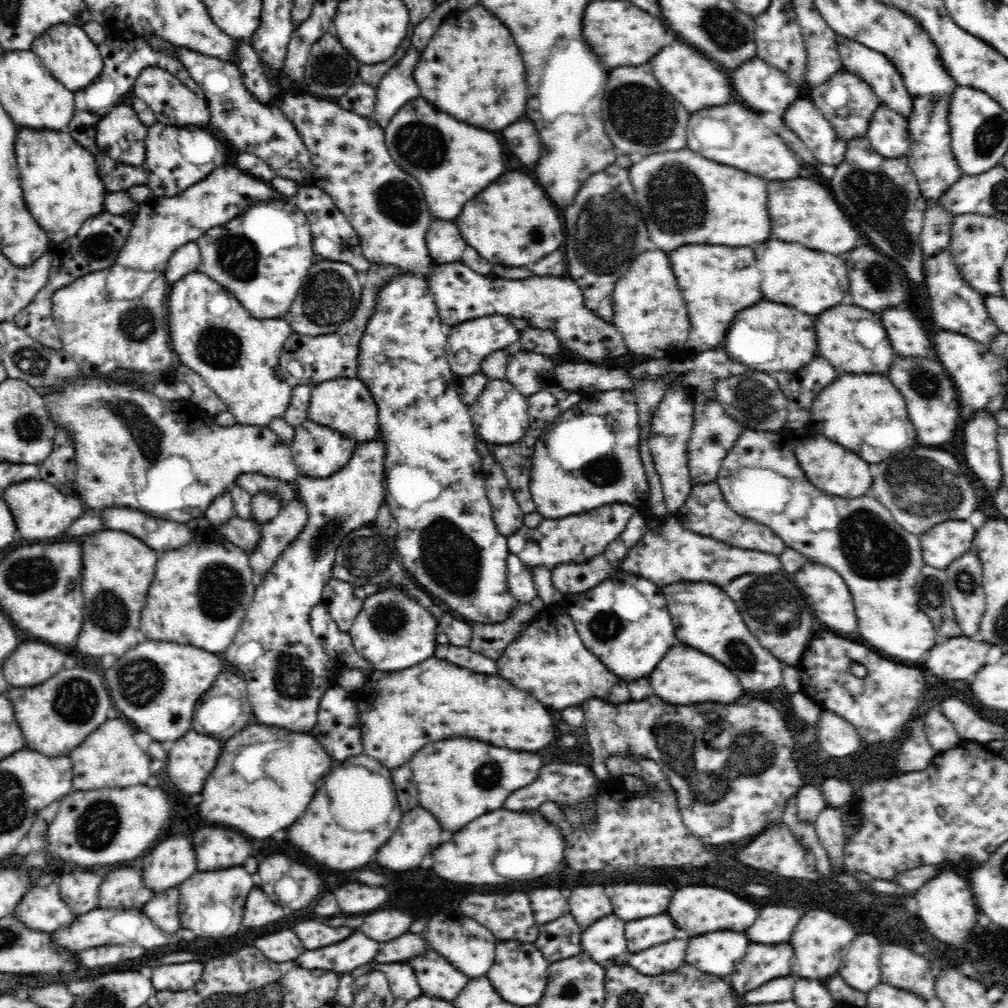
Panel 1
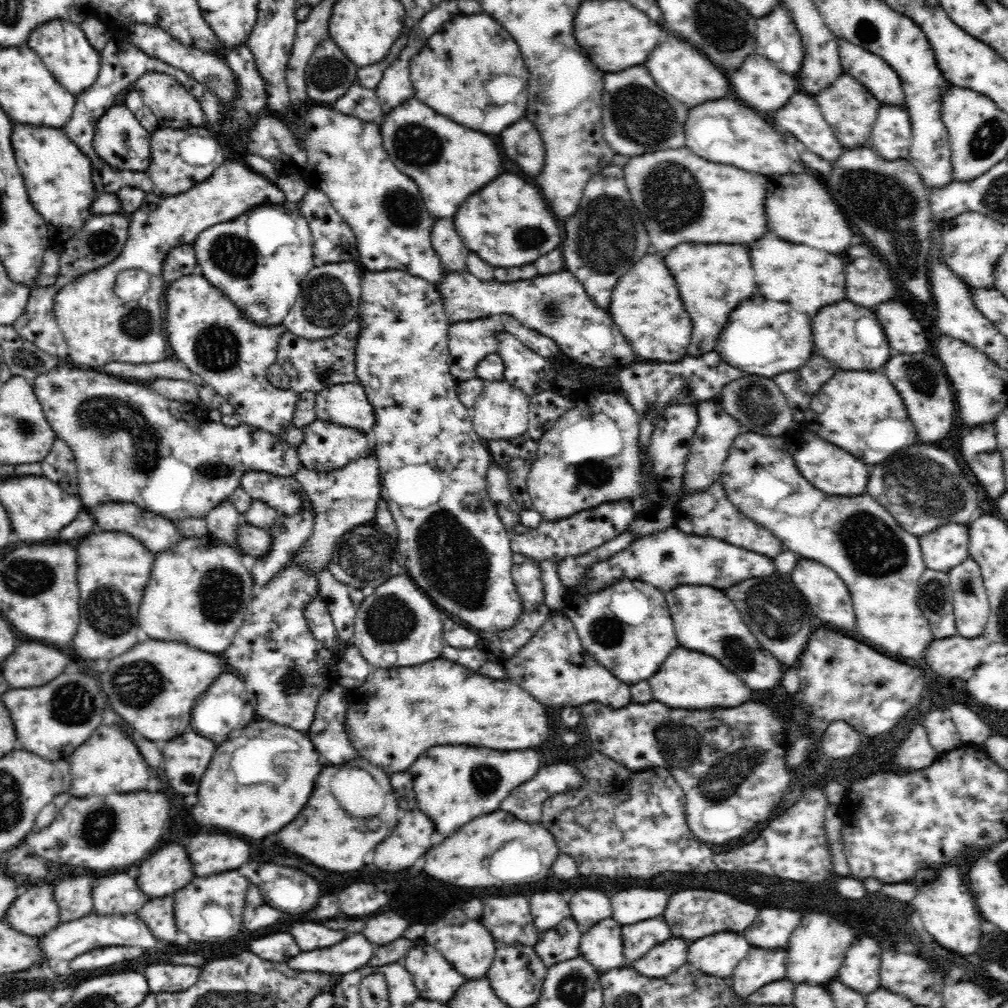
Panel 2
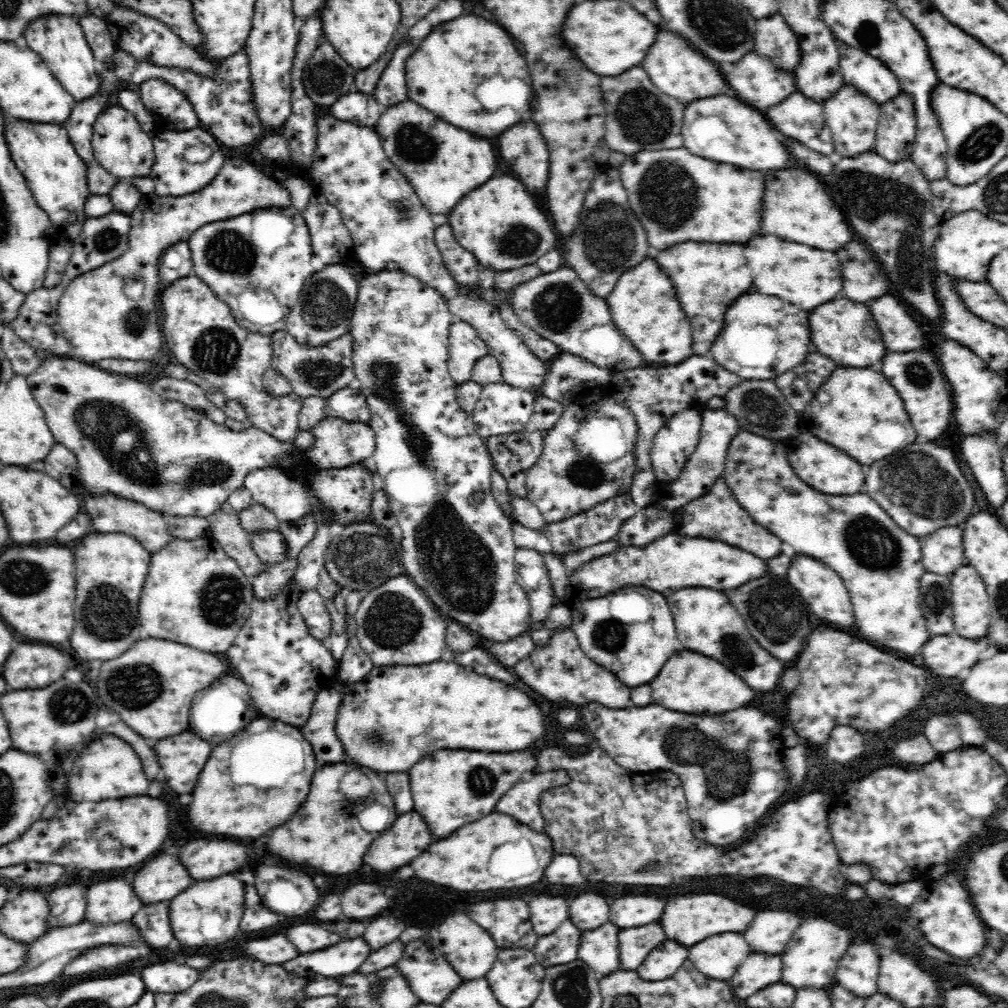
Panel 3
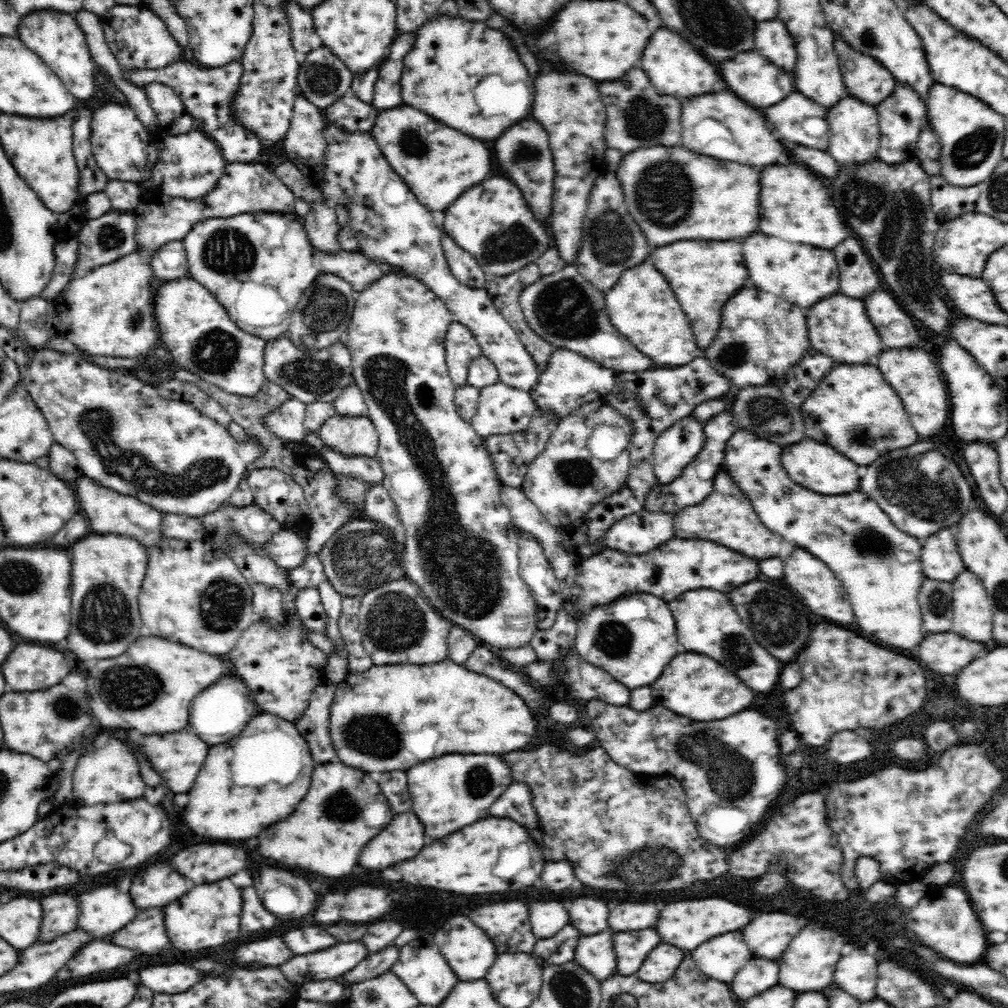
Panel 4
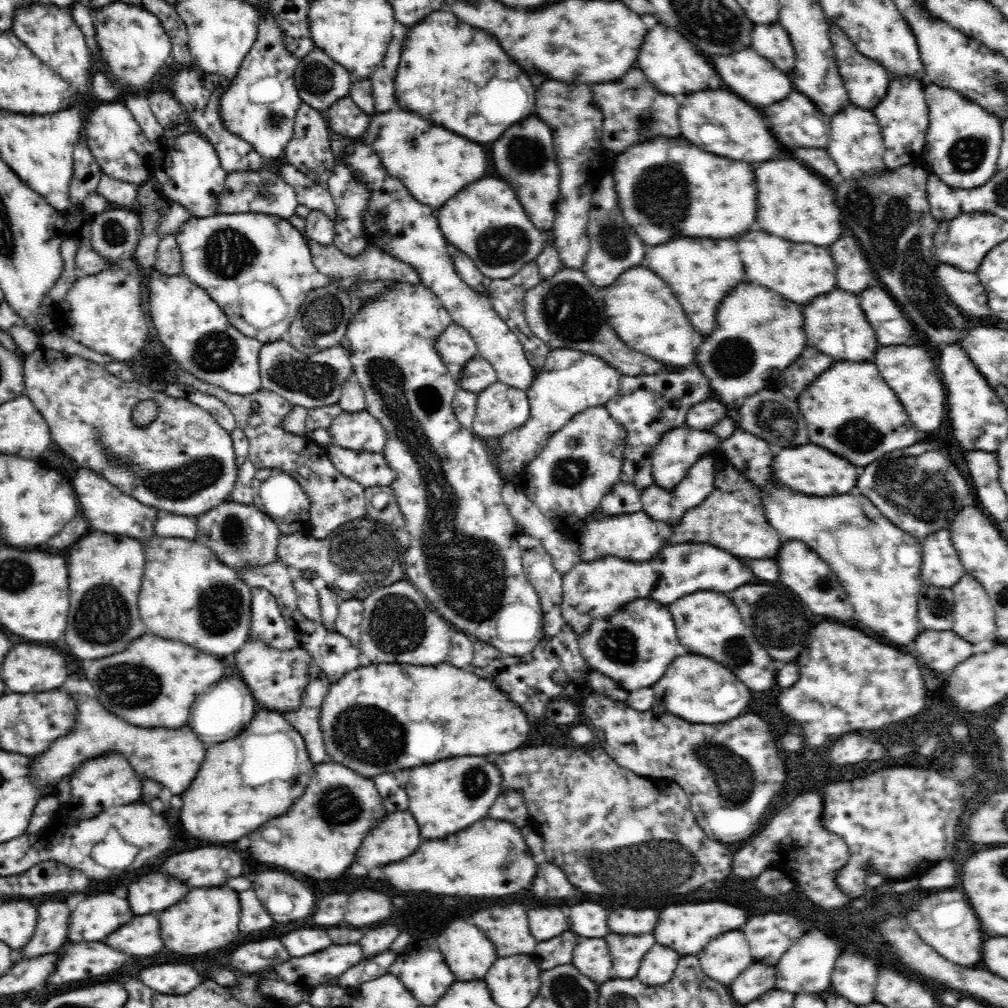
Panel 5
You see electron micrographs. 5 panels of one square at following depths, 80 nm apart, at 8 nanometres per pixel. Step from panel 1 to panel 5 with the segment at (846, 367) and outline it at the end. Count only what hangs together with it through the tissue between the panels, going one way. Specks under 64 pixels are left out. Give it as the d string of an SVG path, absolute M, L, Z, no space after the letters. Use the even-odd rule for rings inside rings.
M836 288L820 298L814 298L802 310L804 310L804 326L806 326L806 336L808 336L810 346L814 346L820 352L824 352L832 358L838 358L838 360L864 362L874 356L874 352L878 348L878 340L876 340L876 334L870 328L868 320L864 318L858 296L852 296L852 294Z

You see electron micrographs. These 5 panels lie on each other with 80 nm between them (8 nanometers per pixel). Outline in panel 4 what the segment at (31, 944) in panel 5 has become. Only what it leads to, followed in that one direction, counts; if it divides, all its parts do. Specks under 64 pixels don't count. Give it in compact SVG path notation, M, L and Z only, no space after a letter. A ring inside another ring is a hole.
M60 893L41 900L40 934L36 943L50 942L76 929L76 918L80 914L77 897L72 893Z

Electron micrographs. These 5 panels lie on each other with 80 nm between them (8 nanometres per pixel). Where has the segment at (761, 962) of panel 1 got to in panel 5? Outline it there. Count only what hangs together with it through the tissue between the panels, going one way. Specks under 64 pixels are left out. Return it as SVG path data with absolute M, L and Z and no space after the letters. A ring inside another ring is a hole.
M751 964L731 982L728 988L731 990L730 994L740 1004L748 1004L767 993L768 990L774 989L774 982L776 982L776 974L772 966Z

